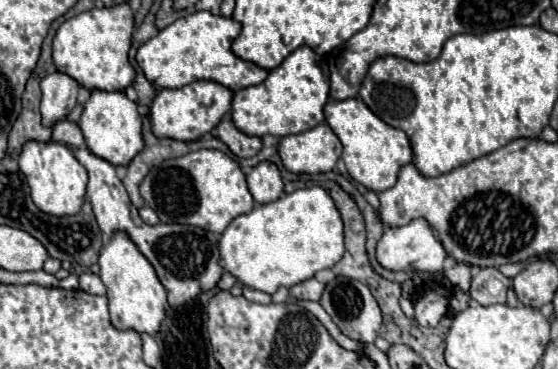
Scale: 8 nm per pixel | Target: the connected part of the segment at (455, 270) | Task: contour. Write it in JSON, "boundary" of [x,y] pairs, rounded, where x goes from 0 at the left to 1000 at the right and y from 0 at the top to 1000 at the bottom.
{"boundary":[[[801,707],[797,713],[797,751],[805,756],[812,783],[837,789],[844,778],[844,724],[823,707]]]}

